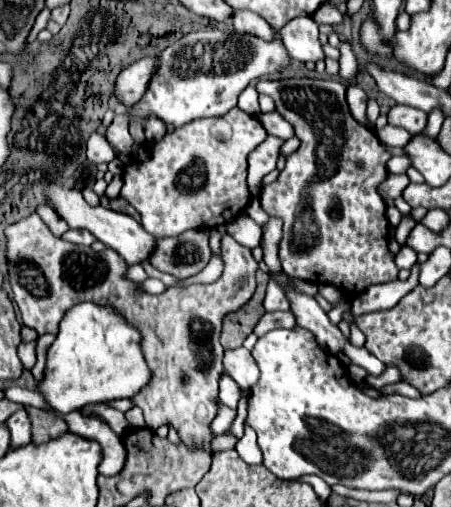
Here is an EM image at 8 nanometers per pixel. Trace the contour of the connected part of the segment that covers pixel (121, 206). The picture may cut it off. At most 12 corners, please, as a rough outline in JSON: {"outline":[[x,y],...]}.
{"outline":[[107,196],[101,198],[101,206],[113,208],[117,212],[125,212],[137,222],[141,222],[137,210],[125,200]]}

